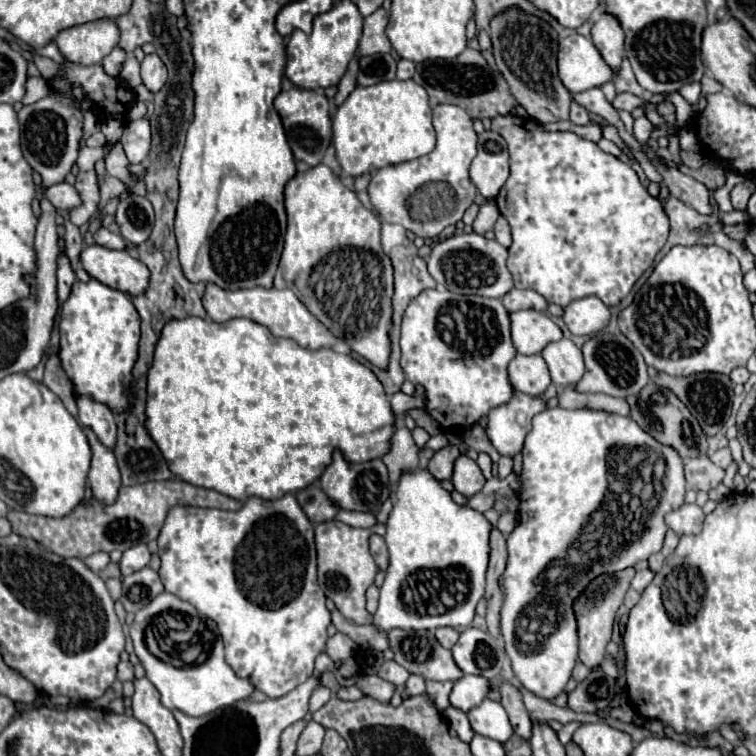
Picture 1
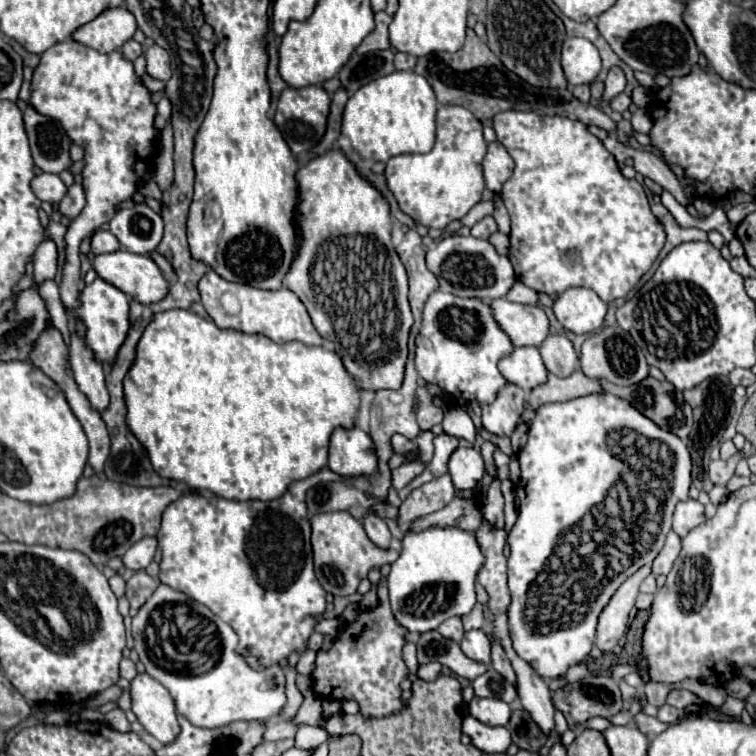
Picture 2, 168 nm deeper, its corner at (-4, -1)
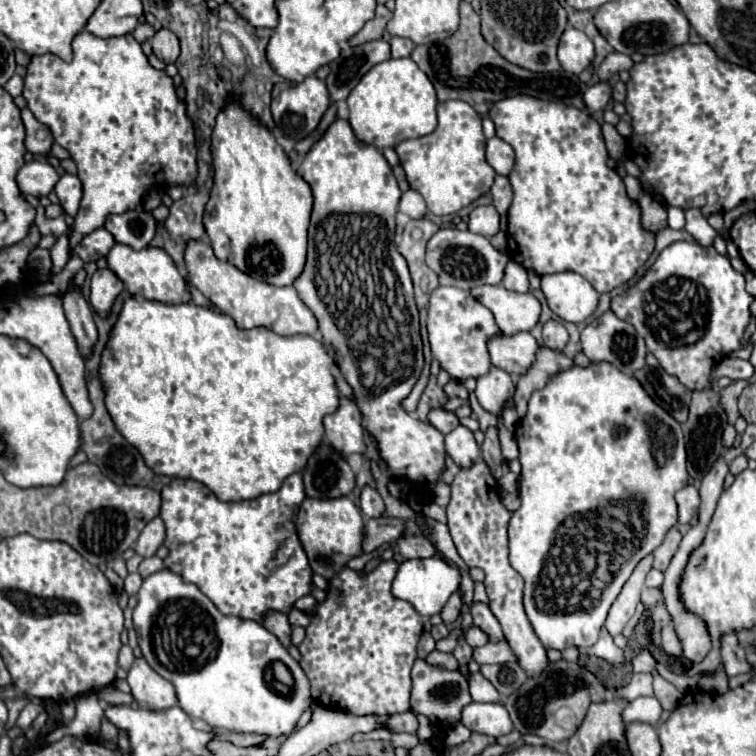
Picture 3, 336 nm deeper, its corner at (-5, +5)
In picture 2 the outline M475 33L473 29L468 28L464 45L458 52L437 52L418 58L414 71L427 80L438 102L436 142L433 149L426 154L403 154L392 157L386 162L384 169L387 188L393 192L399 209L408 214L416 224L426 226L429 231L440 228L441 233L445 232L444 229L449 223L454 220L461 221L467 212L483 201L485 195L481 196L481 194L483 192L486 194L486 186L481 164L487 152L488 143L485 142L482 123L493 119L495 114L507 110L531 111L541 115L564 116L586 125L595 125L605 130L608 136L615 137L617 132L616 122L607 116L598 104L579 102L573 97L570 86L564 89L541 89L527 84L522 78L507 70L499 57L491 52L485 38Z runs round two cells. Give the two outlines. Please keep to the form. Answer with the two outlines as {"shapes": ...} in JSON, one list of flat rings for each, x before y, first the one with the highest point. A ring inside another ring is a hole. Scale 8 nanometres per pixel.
{"shapes":[[[473,29,466,31,466,40,458,52,437,52,418,58,414,71,427,80,433,88,438,105,458,105,467,108,482,123,495,114,507,110,531,111,548,116,564,116,586,125,595,125,614,136,616,122,607,116,598,104,584,104,572,95,570,86,564,89,536,88,507,70,499,57,491,52,485,38,477,36]],[[438,105,436,142,433,149,426,154,403,154,394,156,386,162,384,176,387,188,399,205,399,209,410,216,416,224,426,226,429,231,440,228,445,232,448,224,460,220,467,215,479,202,483,201,486,186,482,174,482,160,487,152,488,143,483,135,484,126,467,108,458,105]]]}

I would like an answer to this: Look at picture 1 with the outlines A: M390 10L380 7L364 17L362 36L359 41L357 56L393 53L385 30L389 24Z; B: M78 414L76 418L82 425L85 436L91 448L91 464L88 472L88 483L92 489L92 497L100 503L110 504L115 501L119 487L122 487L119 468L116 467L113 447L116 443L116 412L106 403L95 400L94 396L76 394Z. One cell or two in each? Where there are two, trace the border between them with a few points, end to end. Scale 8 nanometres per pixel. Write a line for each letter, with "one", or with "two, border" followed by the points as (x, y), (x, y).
A: one
B: two, border (82, 427), (87, 426), (111, 450)

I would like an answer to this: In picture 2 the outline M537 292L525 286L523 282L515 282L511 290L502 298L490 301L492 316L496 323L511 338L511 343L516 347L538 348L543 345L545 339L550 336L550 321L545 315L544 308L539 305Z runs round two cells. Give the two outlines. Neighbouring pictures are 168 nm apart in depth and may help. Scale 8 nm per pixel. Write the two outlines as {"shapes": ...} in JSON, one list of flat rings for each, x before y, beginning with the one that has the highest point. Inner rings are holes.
{"shapes":[[[515,282,511,290,506,294,505,299,509,300,509,302,515,302,519,304,527,304,527,305,539,305,539,296,537,296,537,292,529,288,529,286,525,286,523,282]],[[505,297,490,301,492,316,516,347,538,348,550,336,550,321,540,305,509,302]]]}

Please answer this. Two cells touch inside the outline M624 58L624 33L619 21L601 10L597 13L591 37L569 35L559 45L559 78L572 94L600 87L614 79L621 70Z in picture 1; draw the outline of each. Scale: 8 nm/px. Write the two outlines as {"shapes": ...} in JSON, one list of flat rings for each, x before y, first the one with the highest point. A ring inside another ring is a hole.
{"shapes":[[[601,10,597,13,596,21,591,31,592,43,599,53,605,65,613,71,616,77,621,70,624,58,624,33,619,21]],[[569,35,559,45,559,78,572,94,600,87,614,79,592,38]]]}

